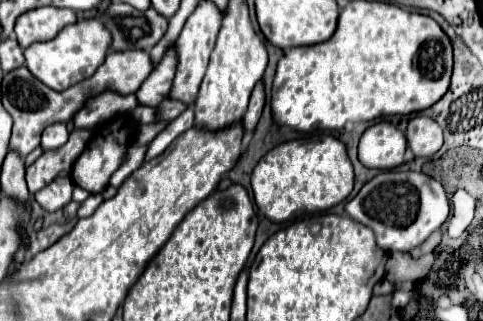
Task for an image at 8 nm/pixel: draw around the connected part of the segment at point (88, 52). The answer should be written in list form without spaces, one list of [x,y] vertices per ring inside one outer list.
[[[83,18],[77,20],[75,24],[65,26],[53,40],[37,42],[25,48],[25,66],[45,86],[61,92],[95,74],[95,70],[105,62],[109,42],[111,42],[109,32],[105,30],[105,26],[101,26],[99,18]]]

